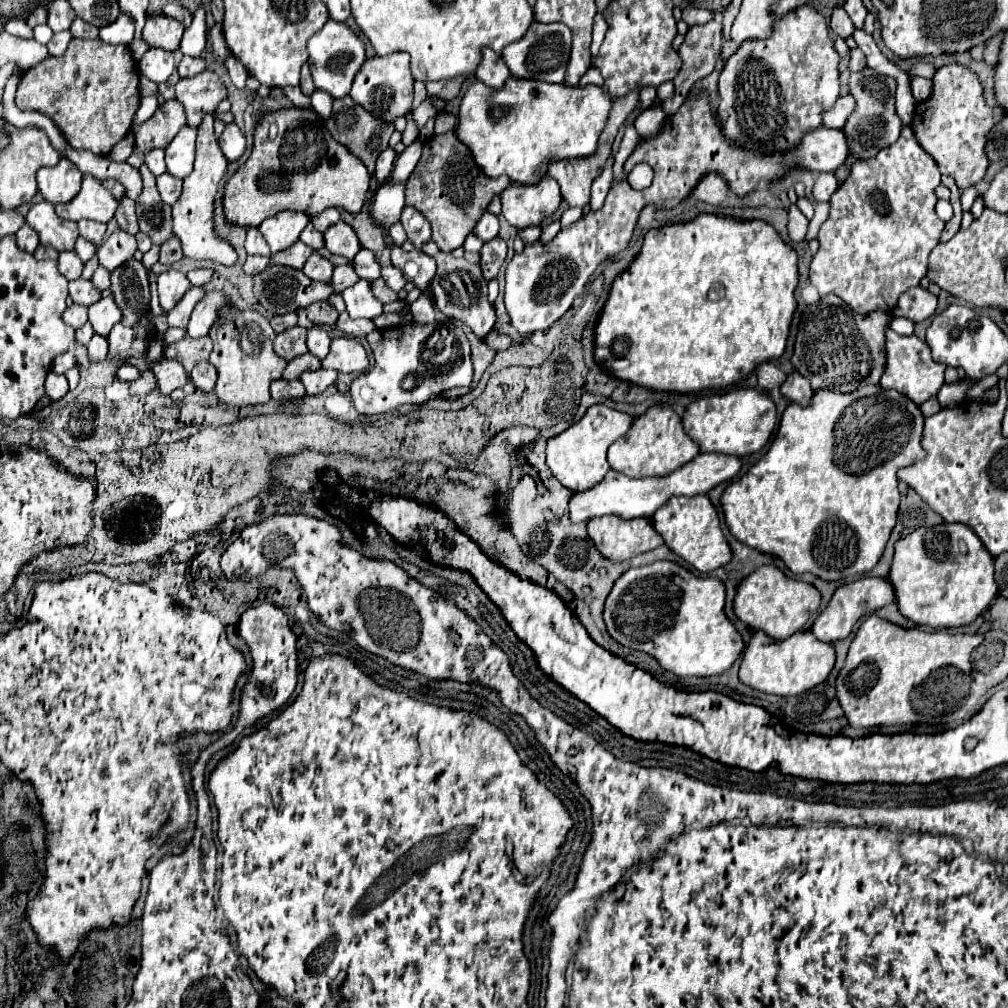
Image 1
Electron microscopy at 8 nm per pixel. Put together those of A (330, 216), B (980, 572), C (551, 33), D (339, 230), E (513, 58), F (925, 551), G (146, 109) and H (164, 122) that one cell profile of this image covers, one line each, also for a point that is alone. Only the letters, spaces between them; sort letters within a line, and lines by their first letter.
A
B F
C E
D
G
H

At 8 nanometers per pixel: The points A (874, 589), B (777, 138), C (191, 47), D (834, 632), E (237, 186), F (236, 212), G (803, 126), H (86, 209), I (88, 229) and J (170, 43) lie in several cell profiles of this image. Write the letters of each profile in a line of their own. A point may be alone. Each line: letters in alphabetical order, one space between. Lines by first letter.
A D
B G
C
E F
H
I
J

